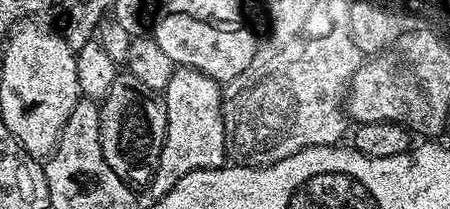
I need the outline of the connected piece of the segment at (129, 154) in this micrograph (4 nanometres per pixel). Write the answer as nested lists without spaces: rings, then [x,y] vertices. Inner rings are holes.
[[[117,74],[100,104],[100,144],[106,165],[136,189],[147,188],[160,164],[162,145],[166,137],[166,109],[155,94],[144,90],[138,77]]]

